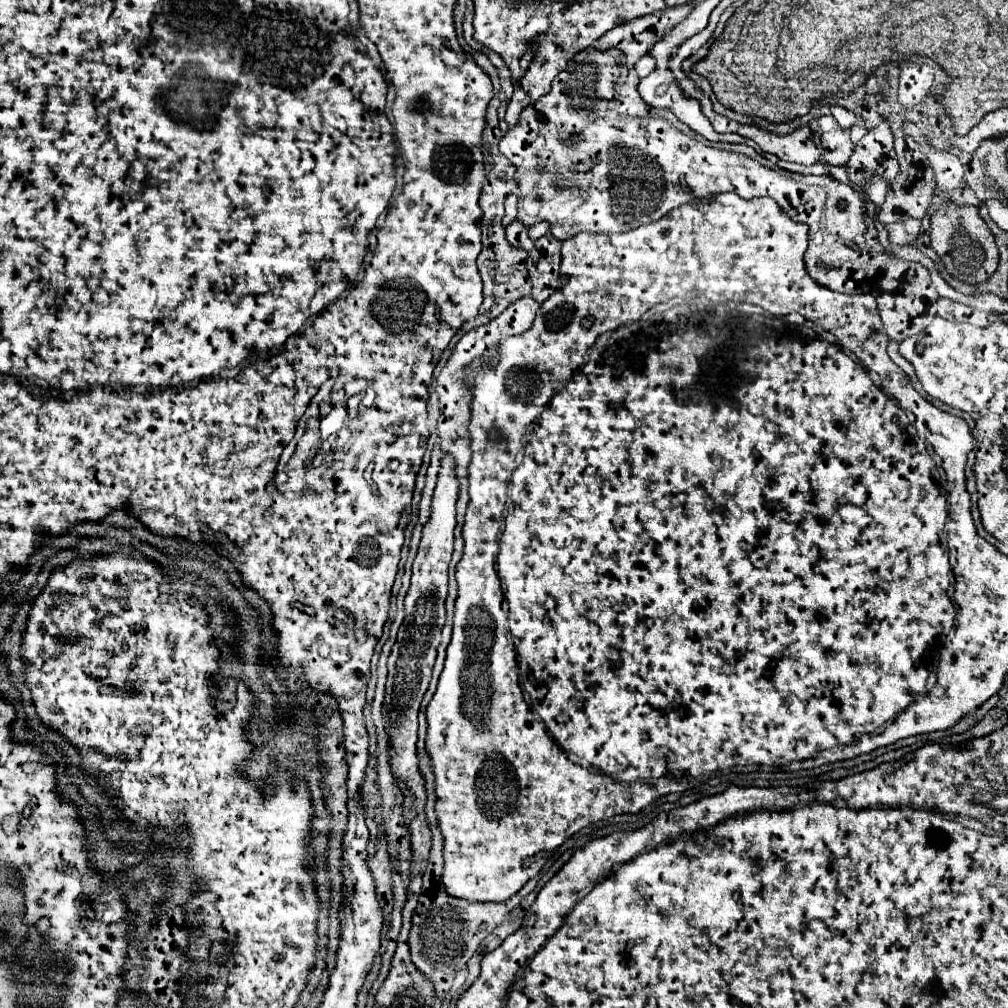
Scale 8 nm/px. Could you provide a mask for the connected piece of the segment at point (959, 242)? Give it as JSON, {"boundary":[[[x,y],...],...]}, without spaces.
{"boundary":[[[946,201],[944,207],[930,217],[930,245],[940,255],[948,273],[958,281],[982,283],[998,267],[998,247],[978,207]]]}

